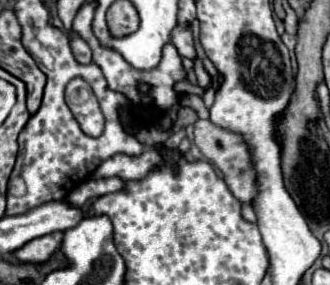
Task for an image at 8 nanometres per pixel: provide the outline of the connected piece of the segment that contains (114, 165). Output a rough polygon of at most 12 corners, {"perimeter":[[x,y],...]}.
{"perimeter":[[157,148],[139,156],[115,154],[107,158],[93,178],[119,176],[123,180],[145,178],[161,164]]}

